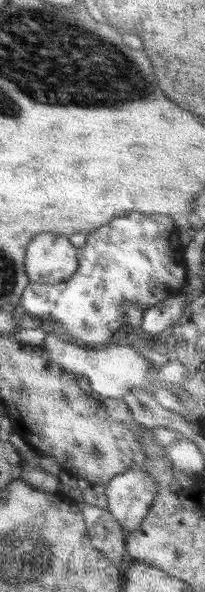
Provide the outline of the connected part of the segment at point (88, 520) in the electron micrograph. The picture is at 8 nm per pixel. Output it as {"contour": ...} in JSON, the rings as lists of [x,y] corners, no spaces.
{"contour":[[[78,501],[77,505],[84,516],[84,523],[88,528],[92,545],[101,551],[110,563],[120,566],[127,552],[123,527],[108,510],[86,501]]]}

